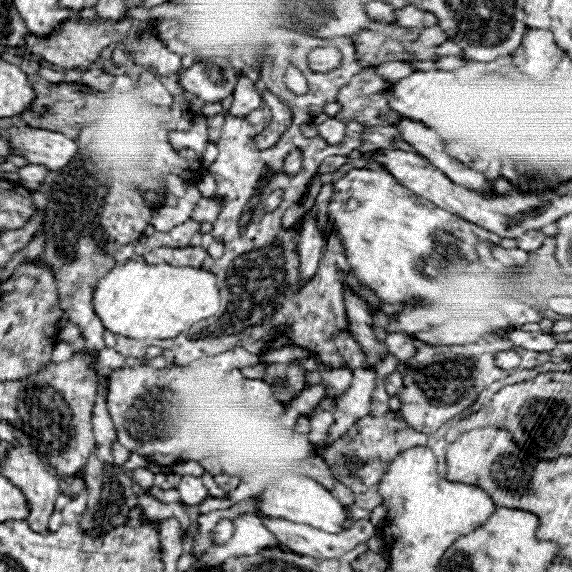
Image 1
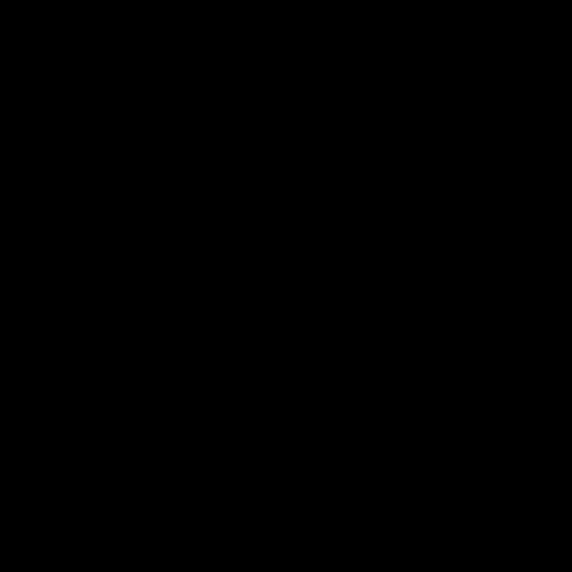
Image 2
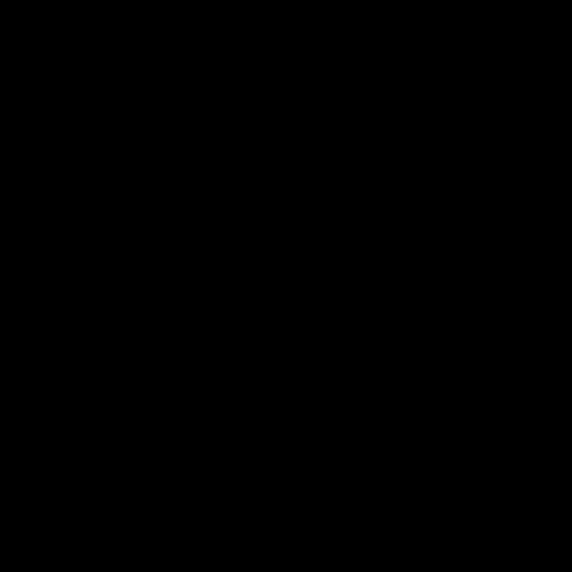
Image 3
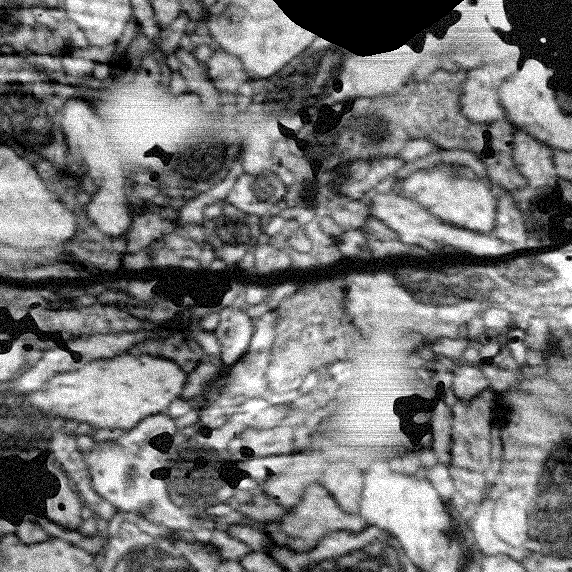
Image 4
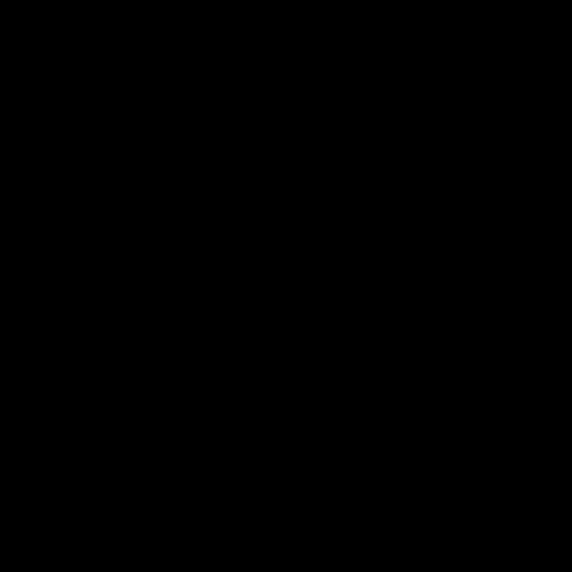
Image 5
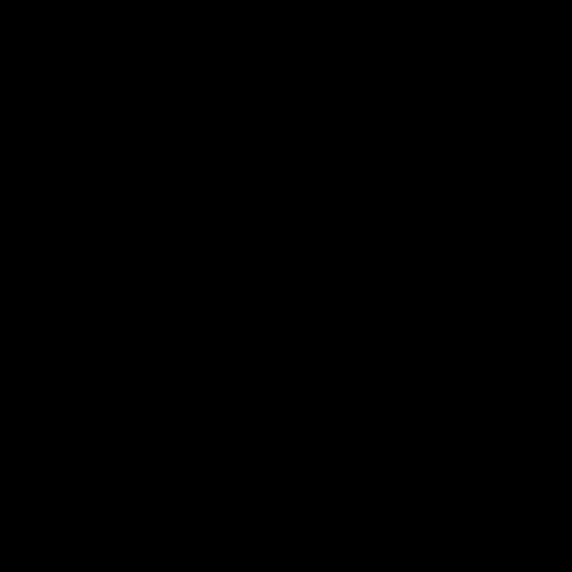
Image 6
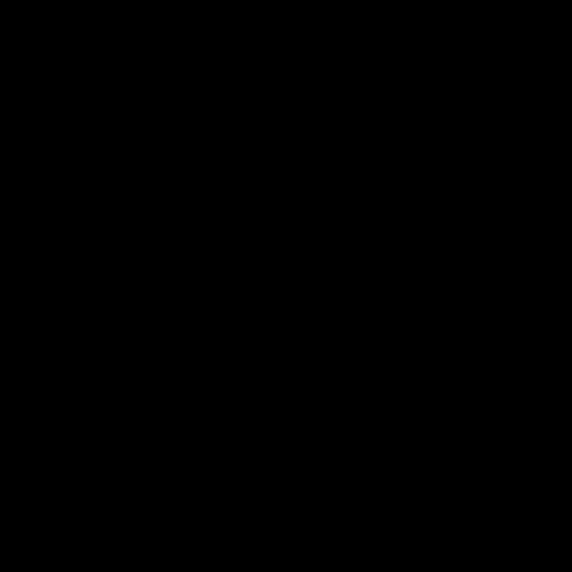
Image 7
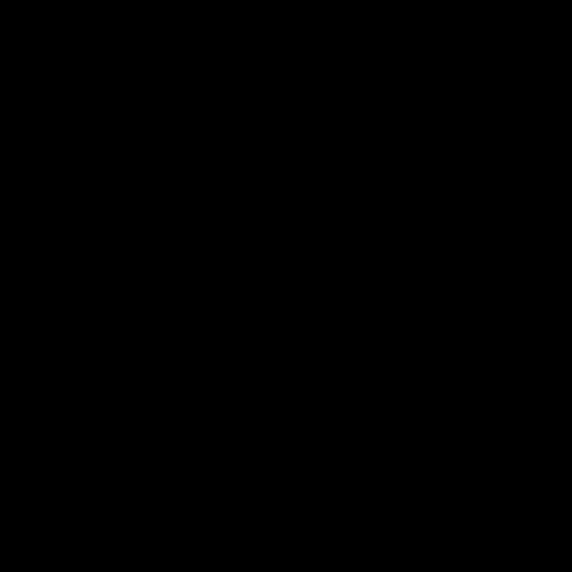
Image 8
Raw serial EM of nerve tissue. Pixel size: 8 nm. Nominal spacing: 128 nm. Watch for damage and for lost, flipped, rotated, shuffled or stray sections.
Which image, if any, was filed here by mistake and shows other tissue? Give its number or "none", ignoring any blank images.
none

